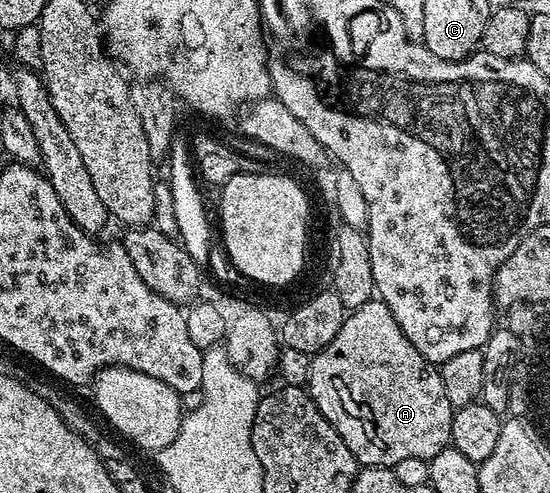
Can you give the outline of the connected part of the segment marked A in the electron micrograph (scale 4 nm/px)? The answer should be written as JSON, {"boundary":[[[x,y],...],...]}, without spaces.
{"boundary":[[[378,299],[344,316],[333,343],[312,356],[305,388],[360,466],[393,467],[401,459],[430,461],[451,444],[453,410],[438,368],[405,339],[393,311]]]}

